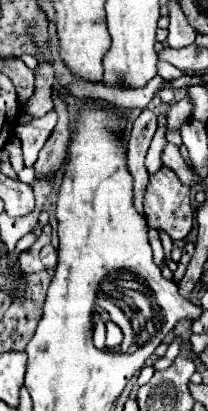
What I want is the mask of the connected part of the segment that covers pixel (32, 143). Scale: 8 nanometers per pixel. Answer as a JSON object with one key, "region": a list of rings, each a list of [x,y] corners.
{"region":[[[51,110],[41,118],[31,120],[29,124],[19,124],[17,126],[17,138],[21,140],[23,146],[23,162],[25,166],[33,166],[37,160],[39,150],[43,148],[43,144],[47,142],[47,138],[51,136],[53,128],[57,122],[57,112]]]}

